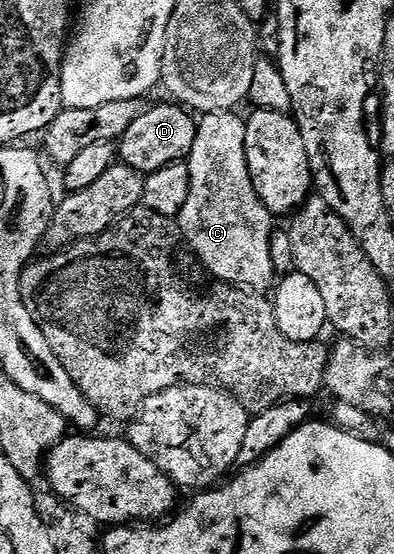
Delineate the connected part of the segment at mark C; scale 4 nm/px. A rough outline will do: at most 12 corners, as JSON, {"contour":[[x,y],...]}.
{"contour":[[246,118],[197,121],[184,244],[246,291],[275,281]]}

